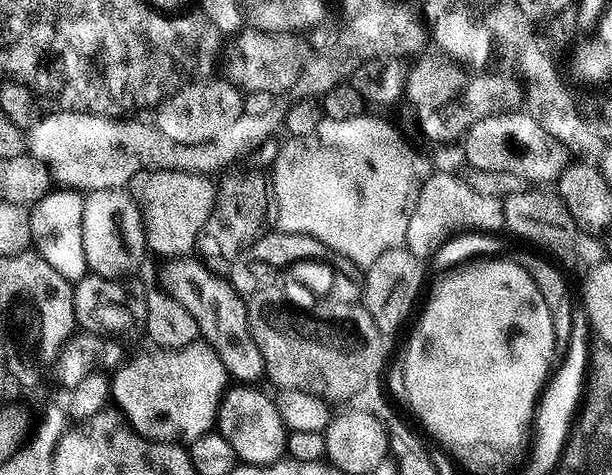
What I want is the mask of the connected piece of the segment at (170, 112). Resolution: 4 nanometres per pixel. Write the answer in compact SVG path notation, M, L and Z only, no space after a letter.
M227 79L216 80L183 85L164 98L154 109L156 129L168 139L182 144L206 143L215 137L221 137L225 128L244 114L244 93Z

